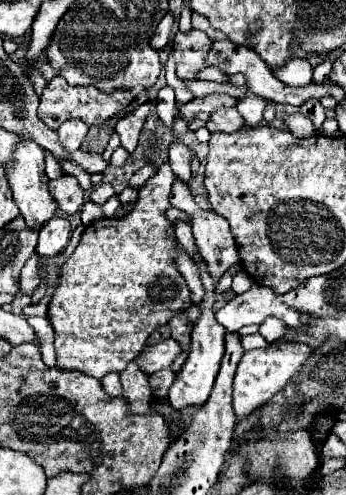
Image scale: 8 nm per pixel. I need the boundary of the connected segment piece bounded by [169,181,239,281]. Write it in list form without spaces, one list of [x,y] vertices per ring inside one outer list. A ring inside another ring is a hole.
[[[179,181],[173,183],[173,191],[171,191],[169,201],[171,201],[173,207],[185,211],[185,213],[191,217],[193,237],[195,237],[195,241],[197,241],[197,247],[203,251],[203,257],[205,257],[205,261],[209,263],[209,273],[213,273],[213,277],[219,281],[219,277],[221,277],[231,265],[235,265],[235,263],[239,261],[237,243],[235,243],[235,239],[233,239],[233,235],[231,235],[231,231],[229,231],[229,223],[223,221],[223,217],[215,215],[213,211],[203,211],[203,209],[195,203],[195,199],[193,199],[193,195],[191,195],[191,191],[189,191],[189,187],[187,187],[185,183],[179,183]]]

